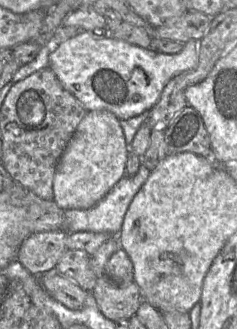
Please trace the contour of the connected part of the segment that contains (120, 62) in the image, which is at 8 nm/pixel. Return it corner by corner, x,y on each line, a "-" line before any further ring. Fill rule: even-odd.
83,32
50,52
49,68
87,111
104,109
118,119
128,119
150,111
172,77
194,69
198,64
199,49
200,40
190,39
180,52
166,54
110,36

